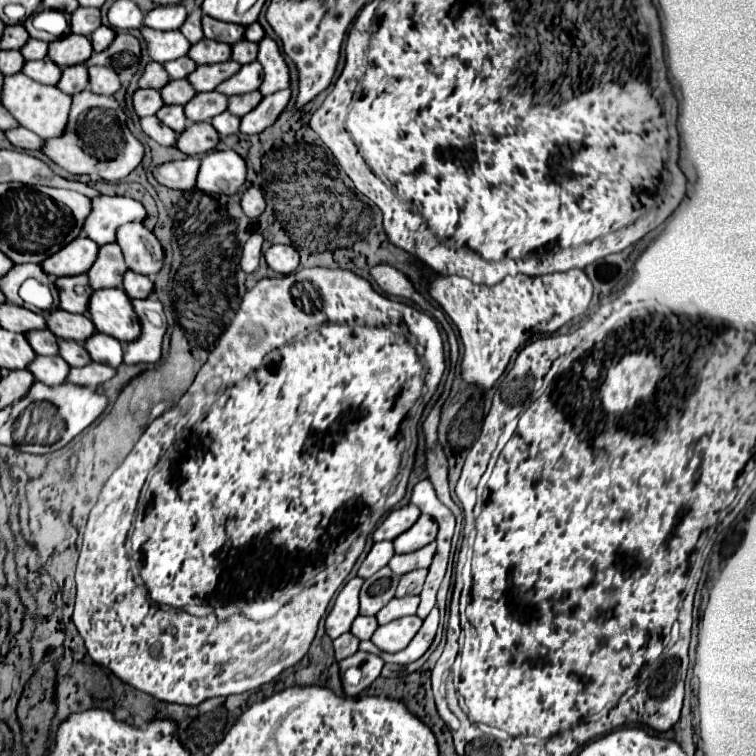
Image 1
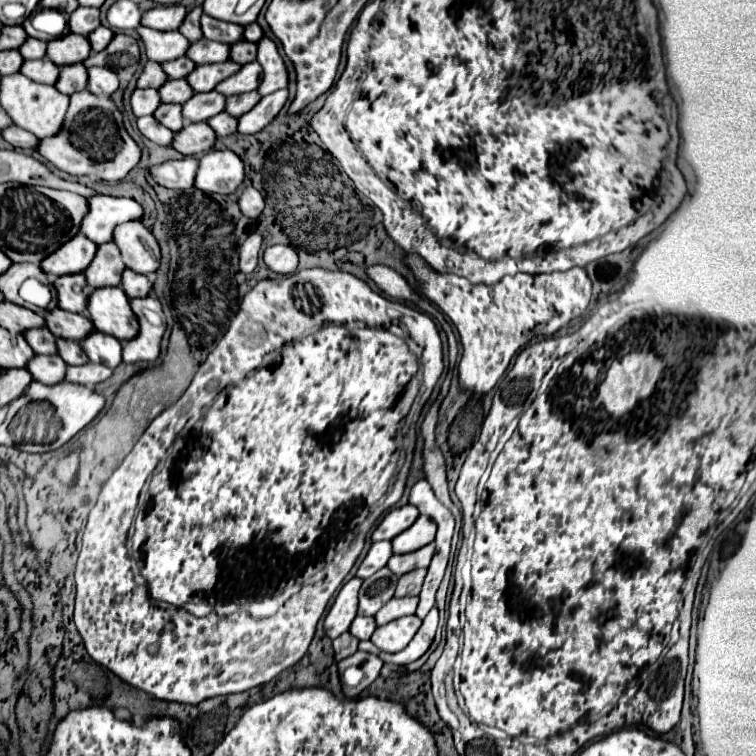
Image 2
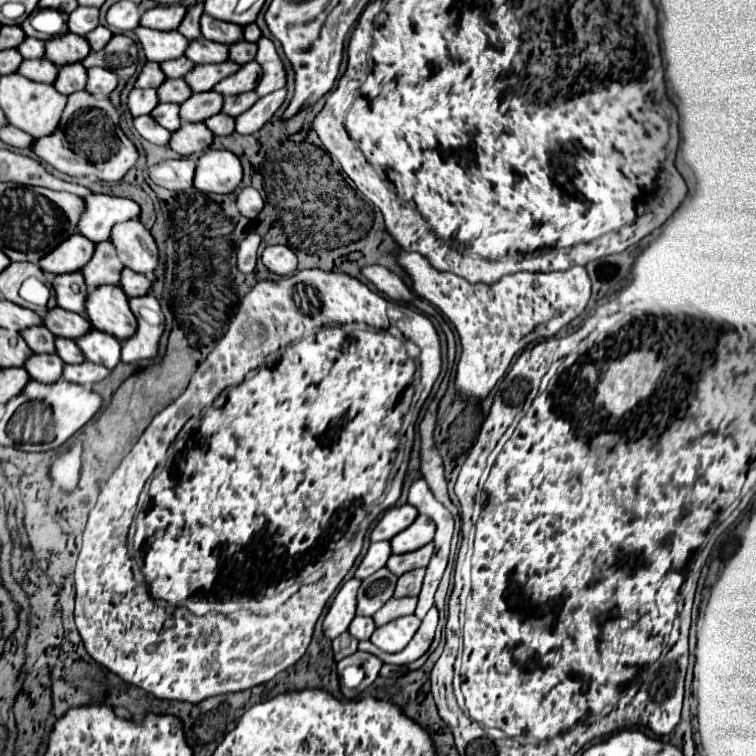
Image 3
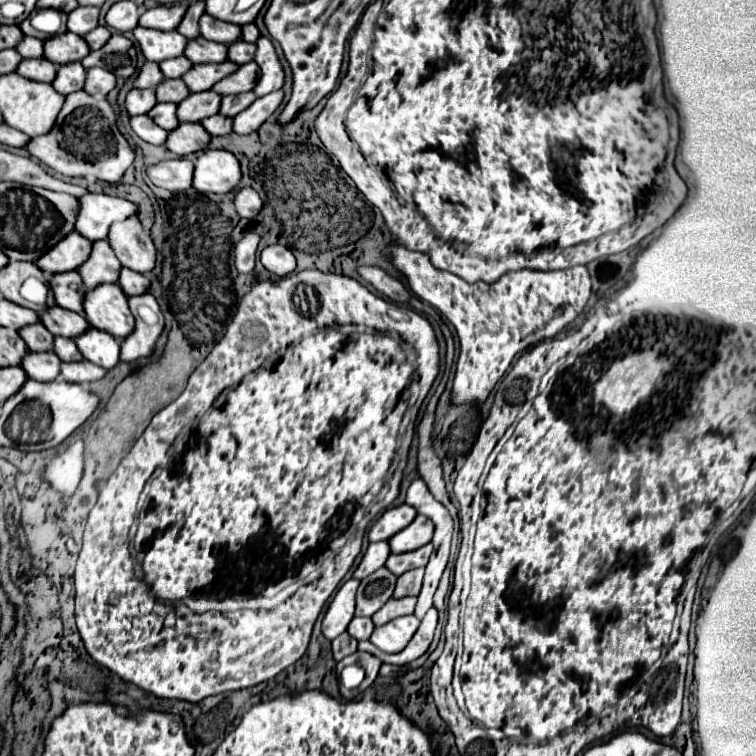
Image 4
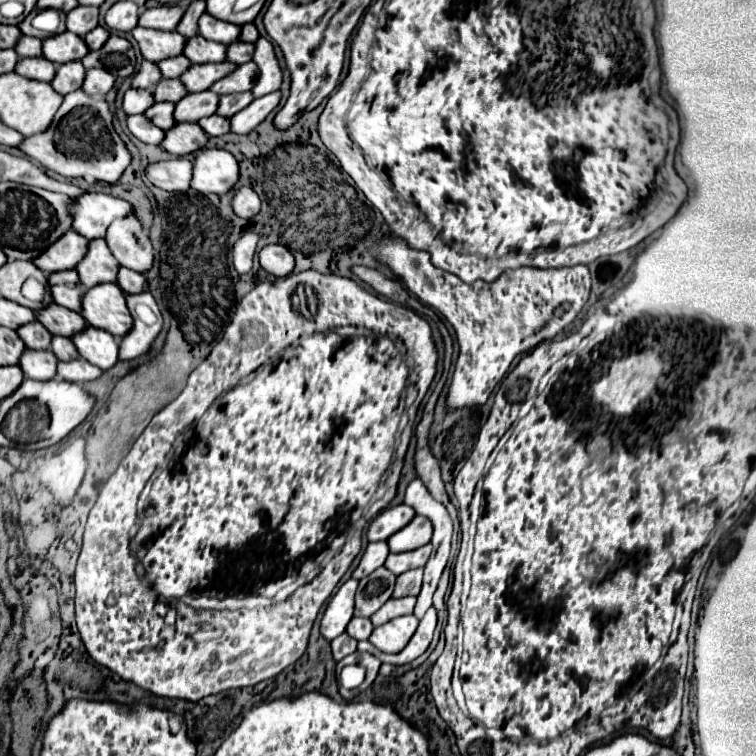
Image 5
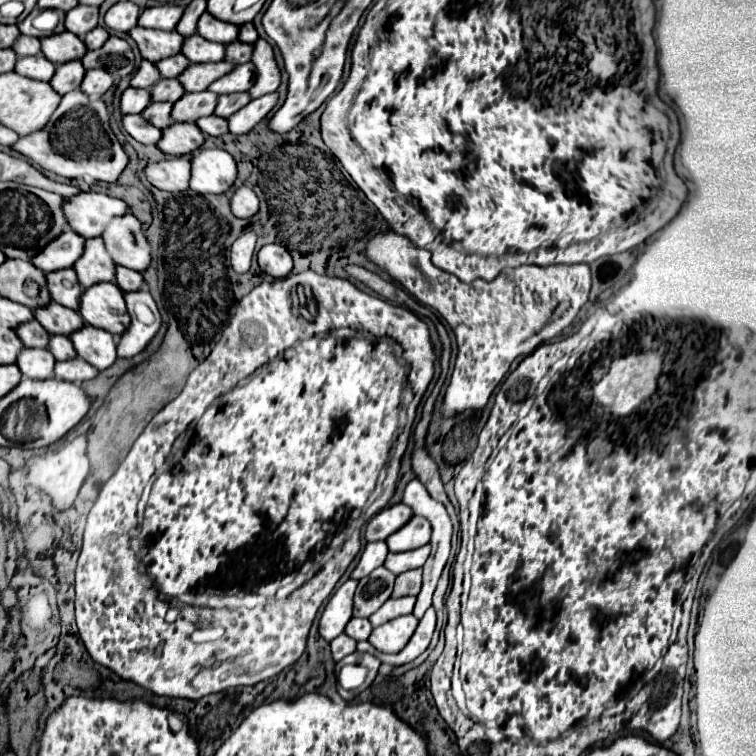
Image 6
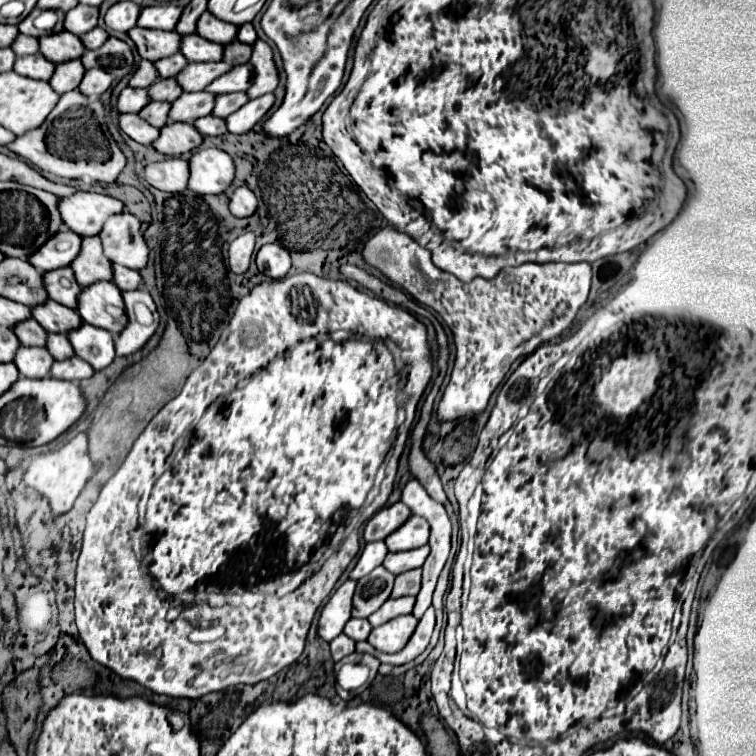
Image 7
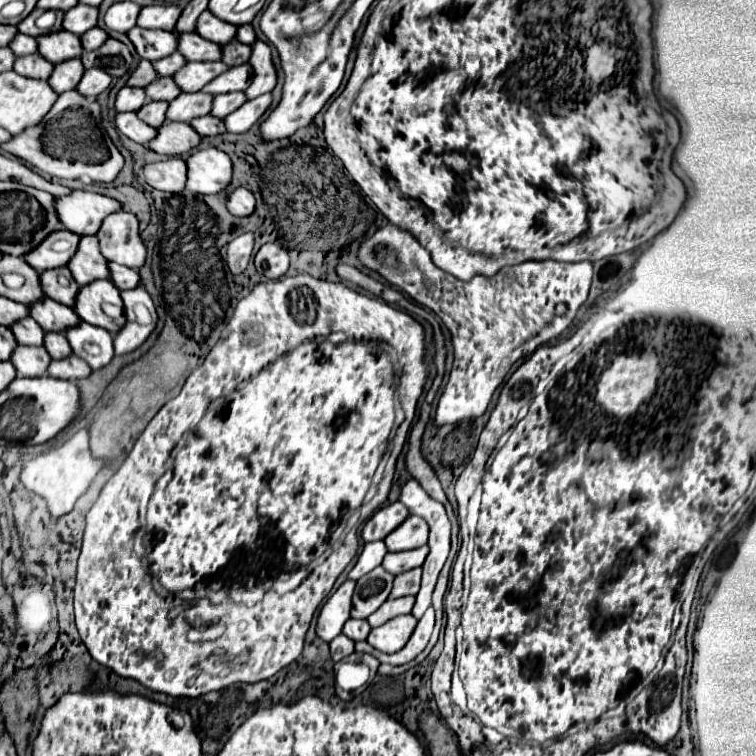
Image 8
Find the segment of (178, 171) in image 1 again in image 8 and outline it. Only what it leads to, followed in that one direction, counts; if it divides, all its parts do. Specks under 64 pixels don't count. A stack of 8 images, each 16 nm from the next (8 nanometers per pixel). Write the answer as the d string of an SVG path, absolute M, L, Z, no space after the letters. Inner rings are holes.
M166 158L156 164L146 164L138 178L162 192L182 192L184 190L184 158Z

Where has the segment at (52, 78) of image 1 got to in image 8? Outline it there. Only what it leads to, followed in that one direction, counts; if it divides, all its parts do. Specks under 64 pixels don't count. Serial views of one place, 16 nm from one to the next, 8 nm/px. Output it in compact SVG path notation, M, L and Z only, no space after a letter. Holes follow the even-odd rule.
M28 54L28 56L20 56L14 60L14 72L18 72L20 76L28 76L28 78L40 78L40 80L48 80L48 76L52 74L52 64L48 60L44 60L40 54Z

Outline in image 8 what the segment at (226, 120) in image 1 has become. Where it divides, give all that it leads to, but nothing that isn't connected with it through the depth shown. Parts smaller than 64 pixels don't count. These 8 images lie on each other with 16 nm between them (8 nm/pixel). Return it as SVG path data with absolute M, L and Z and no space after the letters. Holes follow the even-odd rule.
M206 114L206 116L200 116L200 118L194 118L190 122L192 128L196 128L196 132L200 136L216 136L216 134L222 134L226 128L224 128L224 122Z

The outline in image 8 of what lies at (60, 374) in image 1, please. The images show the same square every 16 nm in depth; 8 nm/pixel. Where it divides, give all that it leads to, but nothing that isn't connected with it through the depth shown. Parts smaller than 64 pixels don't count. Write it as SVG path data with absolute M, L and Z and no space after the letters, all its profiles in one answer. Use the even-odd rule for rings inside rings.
M16 346L10 356L18 376L44 376L48 360L50 356L42 346Z

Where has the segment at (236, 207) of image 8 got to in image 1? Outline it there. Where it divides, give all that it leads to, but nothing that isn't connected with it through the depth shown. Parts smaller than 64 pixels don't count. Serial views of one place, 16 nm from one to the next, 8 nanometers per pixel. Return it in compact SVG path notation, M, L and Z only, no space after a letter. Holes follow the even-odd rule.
M246 188L240 196L240 208L244 208L244 214L248 218L256 218L264 210L264 196L256 188Z

